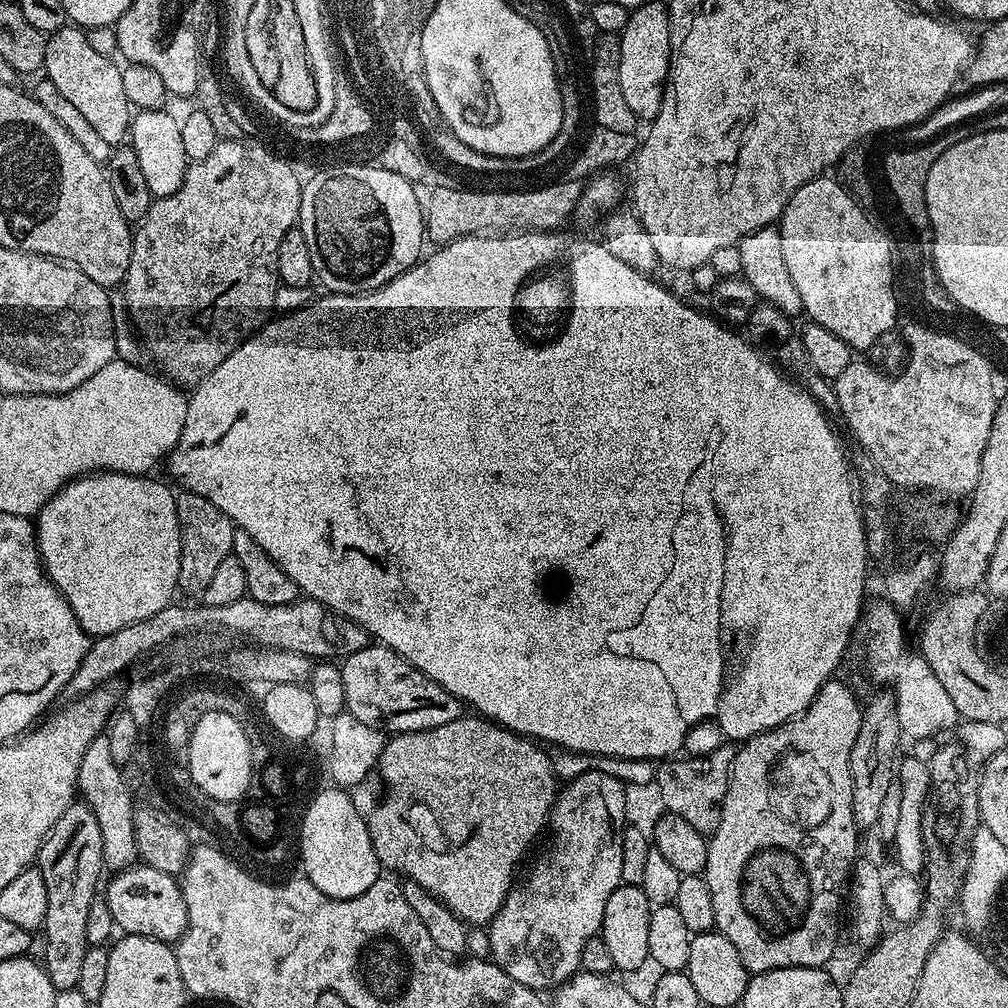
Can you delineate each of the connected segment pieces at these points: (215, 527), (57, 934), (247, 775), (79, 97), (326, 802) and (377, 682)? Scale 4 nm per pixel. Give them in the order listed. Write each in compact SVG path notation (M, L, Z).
M181 491L177 495L176 513L180 523L180 545L182 546L179 587L183 591L185 588L188 592L200 594L210 584L210 578L214 578L222 558L226 558L231 553L232 539L237 529L231 518L222 510L218 510L218 506L214 506L214 502L193 492Z
M73 801L44 840L36 859L36 867L46 883L47 898L42 929L46 938L42 963L57 991L76 987L90 946L86 938L87 915L96 899L96 888L105 866L104 843L97 816L85 801Z
M224 713L202 714L198 721L200 727L196 729L195 740L189 741L188 770L195 772L196 780L213 794L214 800L243 801L252 784L254 759L244 726Z
M65 26L51 33L47 42L43 75L58 86L58 94L62 94L81 112L82 118L86 118L86 122L98 130L106 143L113 146L125 143L134 109L128 103L126 89L122 87L121 65L116 65L113 57L97 54L90 47L87 31L79 26Z
M330 794L321 797L320 801L313 805L310 819L304 824L304 856L306 867L311 872L313 881L319 884L318 890L336 892L336 897L341 900L354 898L358 894L370 890L370 886L374 886L374 882L382 872L380 863L376 861L374 846L370 842L367 819L358 814L350 796Z
M369 643L366 650L358 650L358 654L343 657L339 667L342 670L342 687L346 690L346 711L354 718L358 718L358 722L366 722L366 726L374 726L385 734L417 732L430 730L434 726L446 726L446 722L454 722L462 714L460 700L454 694L450 694L450 690L438 686L438 682L422 674L422 670L406 662L406 658L402 658L385 644Z

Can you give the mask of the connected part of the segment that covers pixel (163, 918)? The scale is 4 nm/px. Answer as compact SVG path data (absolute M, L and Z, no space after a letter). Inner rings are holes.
M142 863L117 871L113 876L116 877L108 884L106 899L116 928L129 936L149 936L163 944L175 945L188 929L186 898L181 881Z

